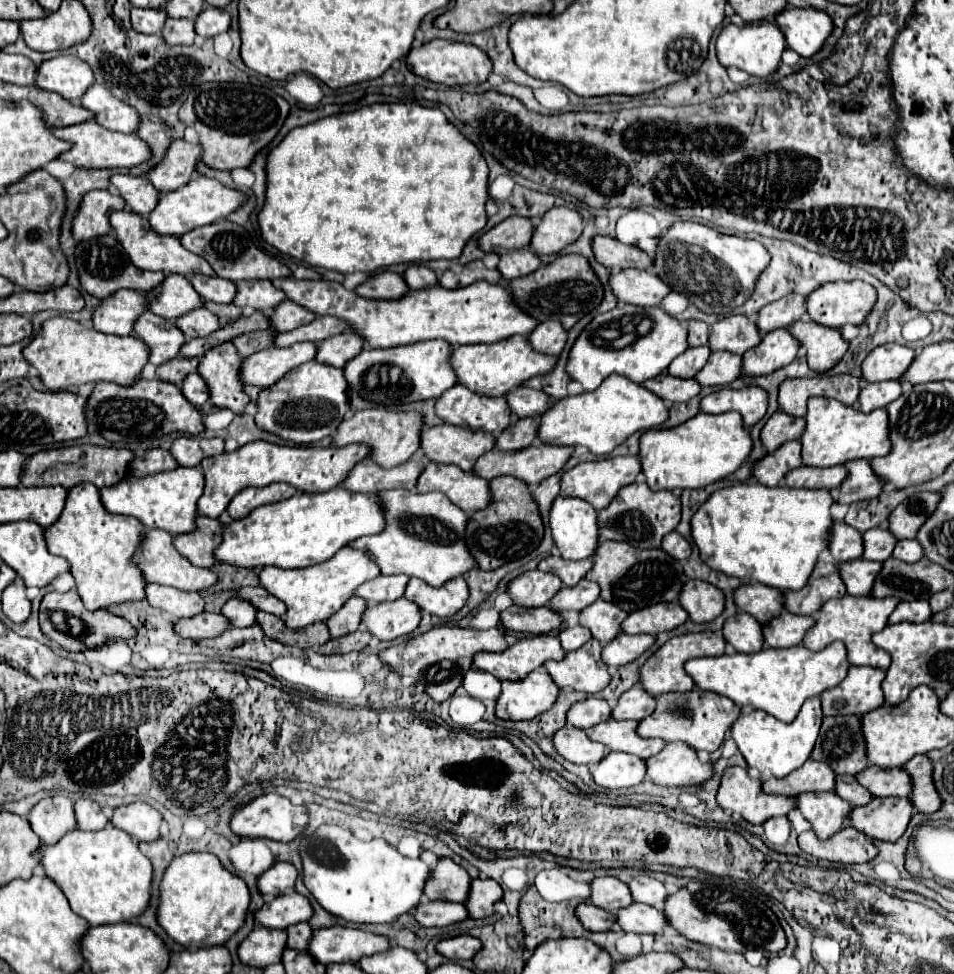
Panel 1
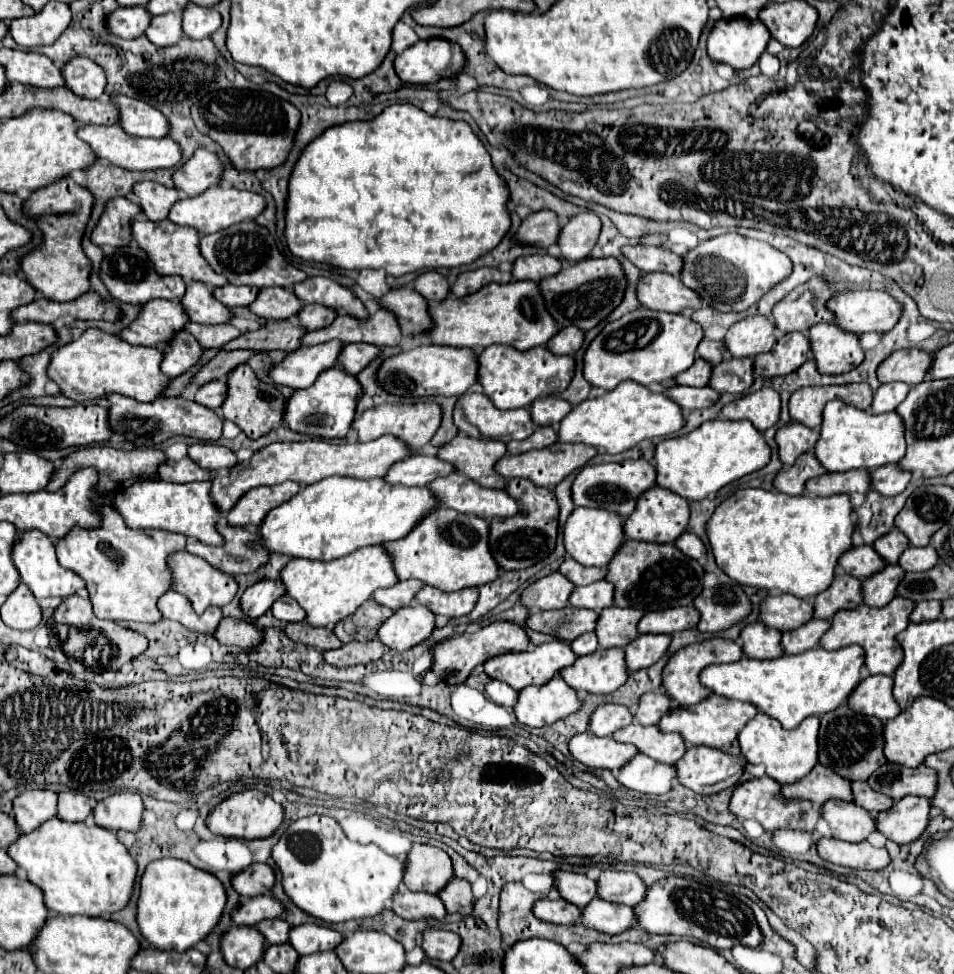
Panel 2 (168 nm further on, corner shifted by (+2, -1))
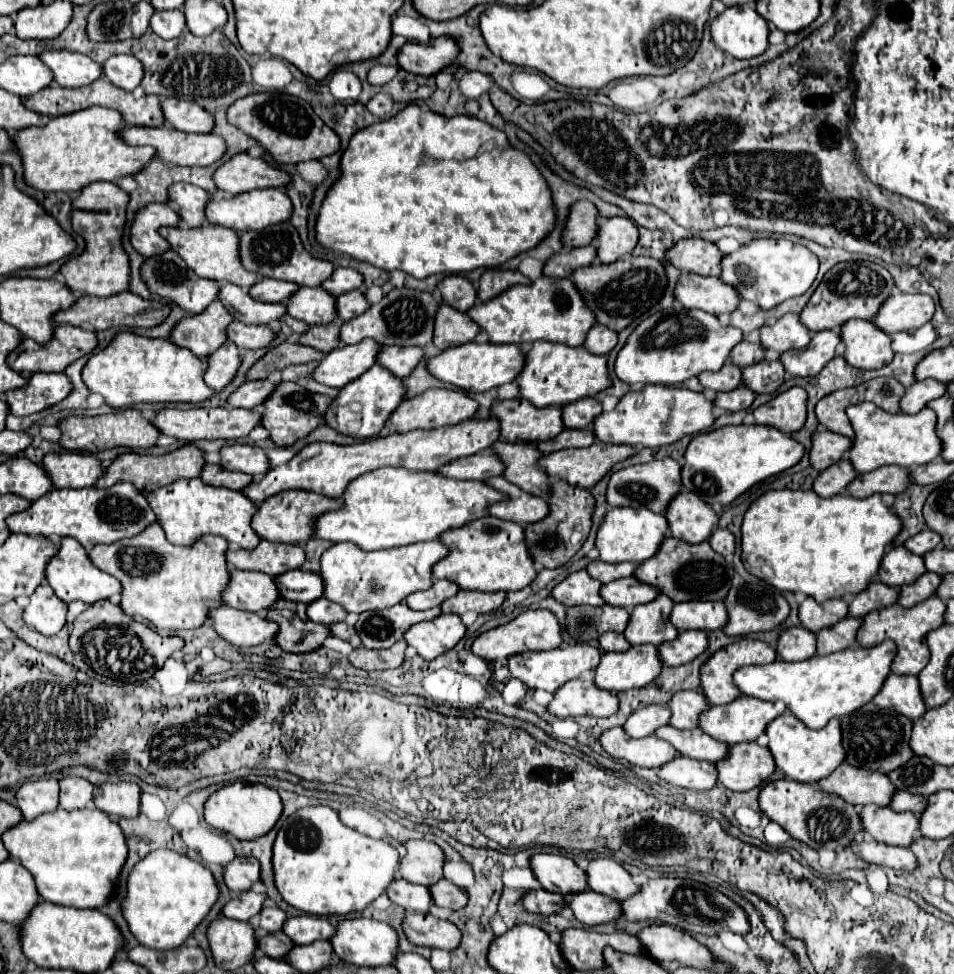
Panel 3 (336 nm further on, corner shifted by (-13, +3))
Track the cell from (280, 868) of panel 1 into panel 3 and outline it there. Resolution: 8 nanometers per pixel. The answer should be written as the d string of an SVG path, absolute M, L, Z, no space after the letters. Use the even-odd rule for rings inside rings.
M238 856L226 866L224 882L236 894L252 888L256 882L260 882L260 862L256 858Z

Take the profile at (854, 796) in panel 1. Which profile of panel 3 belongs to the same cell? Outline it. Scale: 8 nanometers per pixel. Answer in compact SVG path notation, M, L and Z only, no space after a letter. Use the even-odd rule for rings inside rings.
M896 790L892 800L890 800L890 808L896 812L914 812L920 814L926 806L926 798L924 796L916 796L904 790Z

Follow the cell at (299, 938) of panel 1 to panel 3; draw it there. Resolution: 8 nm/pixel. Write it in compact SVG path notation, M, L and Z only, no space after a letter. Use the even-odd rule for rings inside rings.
M266 906L260 912L260 930L262 932L280 932L284 928L284 920L288 920L288 914L282 912L276 906Z

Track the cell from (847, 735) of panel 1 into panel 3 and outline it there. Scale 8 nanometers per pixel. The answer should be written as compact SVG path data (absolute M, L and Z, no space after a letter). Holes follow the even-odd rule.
M864 704L860 712L852 712L848 716L840 718L842 724L842 740L846 750L846 762L856 768L868 768L878 772L890 772L900 768L912 758L912 748L908 744L912 720L906 716L900 716L892 710L882 710L876 704Z

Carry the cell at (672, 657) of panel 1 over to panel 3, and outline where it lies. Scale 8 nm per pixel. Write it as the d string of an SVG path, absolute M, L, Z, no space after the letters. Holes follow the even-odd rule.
M740 638L728 646L720 648L716 654L712 654L706 660L704 668L700 670L700 686L702 686L702 692L708 700L708 704L728 704L740 696L740 690L734 686L734 680L732 680L732 674L738 668L748 666L748 664L770 664L772 660L776 660L776 650L770 648L770 644L754 640L754 638Z

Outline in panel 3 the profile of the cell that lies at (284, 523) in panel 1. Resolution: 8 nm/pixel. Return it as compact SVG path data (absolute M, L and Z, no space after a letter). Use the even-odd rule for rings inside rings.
M378 468L348 484L342 494L342 508L324 512L314 520L314 538L352 542L362 550L382 550L422 540L436 540L450 528L486 516L486 508L504 498L502 492L496 492L480 480L452 480L436 472Z

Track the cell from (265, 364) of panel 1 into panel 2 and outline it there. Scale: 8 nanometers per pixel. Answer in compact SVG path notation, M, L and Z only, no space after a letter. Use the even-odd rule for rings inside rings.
M331 340L329 344L303 346L297 352L287 354L287 358L271 370L271 378L275 384L291 386L295 390L309 388L323 370L335 368L339 364L343 346L345 344L339 340Z

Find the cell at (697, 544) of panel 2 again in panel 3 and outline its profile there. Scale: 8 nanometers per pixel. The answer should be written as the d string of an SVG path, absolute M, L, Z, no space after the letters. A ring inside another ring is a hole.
M716 528L712 532L712 536L708 538L708 542L710 542L712 550L718 552L718 554L722 554L722 556L730 556L734 552L734 536L728 530Z

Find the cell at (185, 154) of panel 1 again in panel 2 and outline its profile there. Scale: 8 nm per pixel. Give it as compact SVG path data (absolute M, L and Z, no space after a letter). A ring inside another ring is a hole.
M199 148L193 158L173 174L175 188L187 192L189 196L199 196L223 180L223 168L225 166L215 152Z

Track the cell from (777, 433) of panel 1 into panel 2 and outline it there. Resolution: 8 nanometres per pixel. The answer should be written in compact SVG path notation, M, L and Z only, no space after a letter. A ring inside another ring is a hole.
M799 422L787 424L777 432L777 444L779 444L779 458L783 466L793 466L795 460L813 450L819 440L819 430L811 430Z

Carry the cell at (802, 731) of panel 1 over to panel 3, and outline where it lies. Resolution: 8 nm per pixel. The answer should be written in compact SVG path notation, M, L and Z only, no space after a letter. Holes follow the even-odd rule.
M786 710L776 720L772 720L772 724L768 724L766 734L770 736L768 748L774 756L776 768L796 782L810 784L810 782L818 782L818 780L830 776L846 756L844 746L842 746L842 734L840 734L840 720L838 718L832 718L820 730L810 730L792 712Z

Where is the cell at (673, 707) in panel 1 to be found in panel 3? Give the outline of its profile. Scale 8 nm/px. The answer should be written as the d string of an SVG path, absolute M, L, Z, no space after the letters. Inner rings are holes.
M742 694L736 698L736 702L730 702L724 706L708 706L700 714L700 728L708 736L712 736L728 746L738 744L738 742L754 742L766 730L768 722L778 718L784 710L786 710L786 706L782 702L764 702L764 700Z

